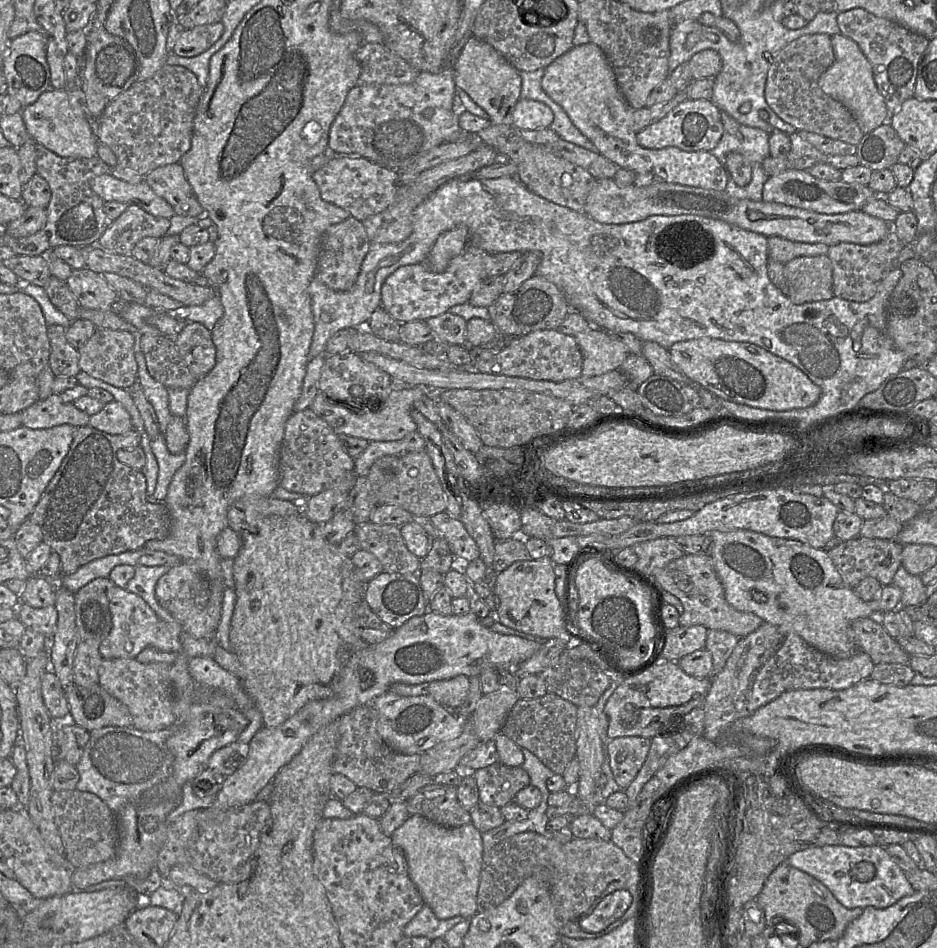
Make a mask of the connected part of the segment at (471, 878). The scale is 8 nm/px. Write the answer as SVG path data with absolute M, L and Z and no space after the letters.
M409 815L390 836L407 859L408 873L437 918L461 916L470 920L478 913L477 893L483 864L482 833L473 825L444 827L420 815Z

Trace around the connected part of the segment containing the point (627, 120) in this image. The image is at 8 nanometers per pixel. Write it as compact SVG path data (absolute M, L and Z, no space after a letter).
M592 42L573 46L569 51L555 59L545 68L542 89L568 114L575 127L596 147L596 152L612 161L620 168L634 171L636 174L651 173L663 181L707 190L724 191L729 175L724 165L711 151L684 151L669 146L662 149L648 149L640 146L634 130L634 109L621 93L612 65L602 49Z

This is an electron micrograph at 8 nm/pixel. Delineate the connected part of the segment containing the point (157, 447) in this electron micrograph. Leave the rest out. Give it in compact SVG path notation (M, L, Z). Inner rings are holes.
M162 434L153 440L150 438L150 445L159 467L157 484L152 497L164 501L170 482L175 472L184 464L186 454L185 451L178 454L170 453Z

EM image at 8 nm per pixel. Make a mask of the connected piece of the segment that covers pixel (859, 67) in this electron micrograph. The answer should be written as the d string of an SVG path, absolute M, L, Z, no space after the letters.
M841 33L831 36L834 63L820 76L821 90L841 102L855 117L863 134L869 133L888 122L889 112L885 100L875 84L871 64L852 39Z

